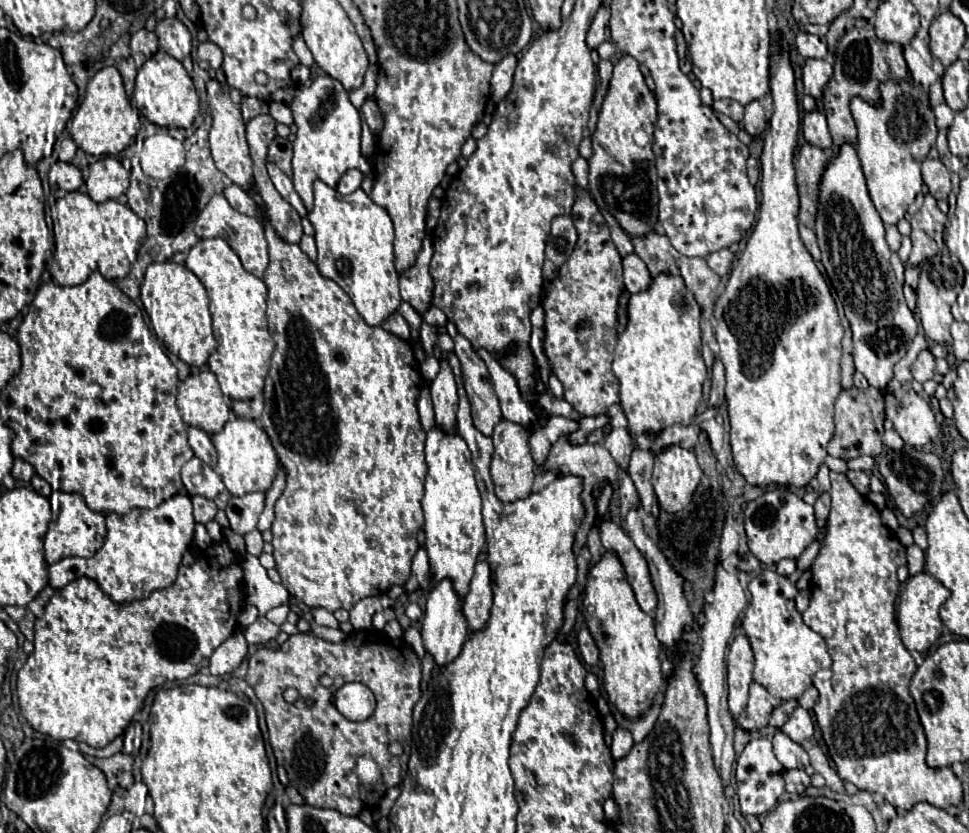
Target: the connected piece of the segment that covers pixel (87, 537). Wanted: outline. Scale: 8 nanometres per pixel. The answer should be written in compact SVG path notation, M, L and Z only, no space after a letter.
M53 491L49 497L53 512L52 523L49 532L45 536L45 560L49 564L59 562L65 556L93 556L105 540L106 518L99 512L93 512L83 496L77 493L65 493Z

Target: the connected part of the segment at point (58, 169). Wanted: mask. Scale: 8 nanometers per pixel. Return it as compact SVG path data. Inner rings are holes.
M57 162L49 170L48 181L52 189L75 192L83 186L83 174L72 163Z

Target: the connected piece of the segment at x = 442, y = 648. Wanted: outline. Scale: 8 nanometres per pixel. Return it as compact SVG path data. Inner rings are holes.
M449 580L439 582L435 590L427 592L427 610L425 610L425 618L421 622L421 638L423 638L425 652L429 652L433 656L433 662L437 666L445 666L445 664L453 662L459 656L459 652L469 636L467 622L461 614L461 606L463 606L463 602L457 598Z

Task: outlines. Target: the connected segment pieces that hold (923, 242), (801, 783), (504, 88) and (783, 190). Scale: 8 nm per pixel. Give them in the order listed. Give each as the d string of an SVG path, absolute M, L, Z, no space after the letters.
M927 194L921 210L911 218L911 240L913 250L907 260L909 266L917 266L923 260L929 260L945 247L944 230L947 216L939 210L937 200Z
M787 770L787 772L785 772L787 792L803 796L803 794L805 794L805 788L807 788L809 784L811 784L811 778L807 776L805 770Z
M507 56L495 66L493 78L491 78L491 102L493 104L499 104L511 92L515 64L517 64L517 58L515 56Z
M779 52L775 56L775 66L773 66L773 78L771 78L771 94L773 94L773 116L769 120L769 130L765 132L765 146L761 154L761 208L759 208L759 218L757 224L747 240L747 248L741 254L741 258L735 262L729 280L725 284L723 294L719 296L715 304L715 318L717 318L717 328L715 328L715 338L719 342L719 358L725 364L727 372L727 386L725 386L725 398L727 398L727 410L729 410L729 422L731 422L731 450L735 458L737 470L745 476L749 484L755 486L795 486L803 488L811 482L811 478L817 474L819 466L823 464L827 456L827 444L833 438L833 404L841 392L841 338L843 338L843 326L839 320L839 312L835 306L835 300L831 296L831 290L817 270L817 264L813 256L807 252L805 244L799 238L797 230L797 210L799 210L799 198L797 198L797 184L795 184L795 170L793 170L793 152L797 146L797 130L799 130L799 110L797 110L797 98L795 98L795 78L793 70L789 64L787 52Z

